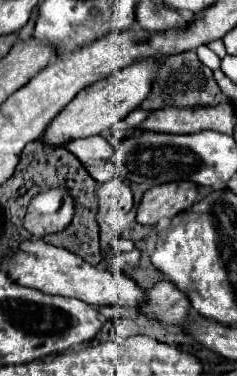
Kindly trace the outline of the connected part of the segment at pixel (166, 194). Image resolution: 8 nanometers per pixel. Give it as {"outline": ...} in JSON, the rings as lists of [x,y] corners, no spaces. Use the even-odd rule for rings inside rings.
{"outline":[[[169,182],[147,190],[137,206],[137,222],[143,226],[159,224],[163,218],[173,218],[185,212],[199,200],[193,182]]]}

